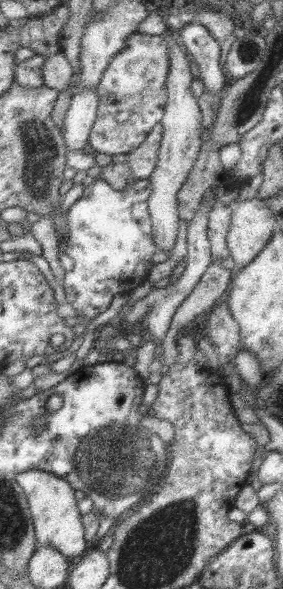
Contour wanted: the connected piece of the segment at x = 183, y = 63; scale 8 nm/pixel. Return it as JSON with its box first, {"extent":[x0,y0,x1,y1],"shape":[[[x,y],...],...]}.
{"extent":[148,30,203,256],"shape":[[[166,30],[161,37],[163,37],[163,41],[165,41],[165,45],[167,45],[167,55],[169,55],[169,69],[166,79],[166,104],[164,105],[164,114],[162,115],[162,118],[160,119],[160,124],[162,125],[162,136],[159,142],[159,147],[157,148],[157,163],[155,164],[155,167],[153,168],[153,171],[151,172],[151,176],[148,178],[149,182],[151,183],[151,193],[148,197],[148,212],[150,215],[150,224],[152,227],[152,240],[154,241],[154,244],[156,245],[157,249],[161,249],[161,251],[169,251],[168,256],[170,255],[170,250],[173,247],[173,243],[175,241],[175,235],[177,235],[177,227],[179,227],[179,218],[178,218],[178,209],[176,204],[176,193],[179,191],[179,188],[182,188],[183,183],[185,182],[185,179],[187,178],[187,174],[189,173],[189,170],[191,169],[191,166],[193,165],[193,162],[196,160],[198,151],[200,150],[200,145],[202,144],[201,138],[200,138],[200,131],[202,131],[201,128],[201,121],[203,119],[201,118],[201,111],[199,110],[199,105],[197,105],[196,99],[194,95],[192,94],[190,85],[191,85],[191,74],[189,73],[189,64],[187,63],[187,57],[185,57],[185,49],[183,47],[178,47],[171,37],[170,31]]]}

